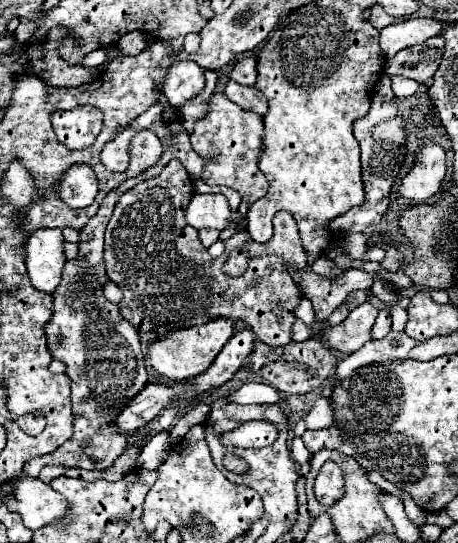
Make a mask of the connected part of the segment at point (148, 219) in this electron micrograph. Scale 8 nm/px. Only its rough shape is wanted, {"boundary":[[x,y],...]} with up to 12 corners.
{"boundary":[[177,160],[127,190],[105,232],[121,316],[157,340],[215,318],[291,342],[307,266],[295,218],[247,231],[227,278],[187,224]]}

